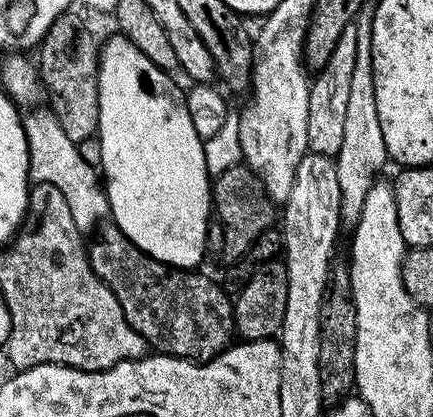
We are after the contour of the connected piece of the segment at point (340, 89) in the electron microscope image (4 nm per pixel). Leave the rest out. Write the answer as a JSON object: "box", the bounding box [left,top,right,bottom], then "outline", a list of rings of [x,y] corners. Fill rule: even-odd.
{"box":[308,23,357,158],"outline":[[[354,23],[341,30],[329,62],[314,73],[309,90],[309,138],[308,149],[317,155],[334,158],[341,150],[341,138],[345,134],[345,109],[349,103],[349,85],[353,78],[353,65],[357,62],[357,30]]]}

